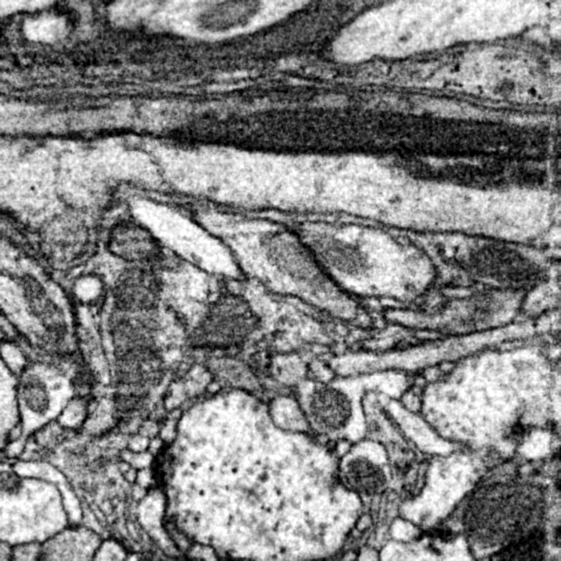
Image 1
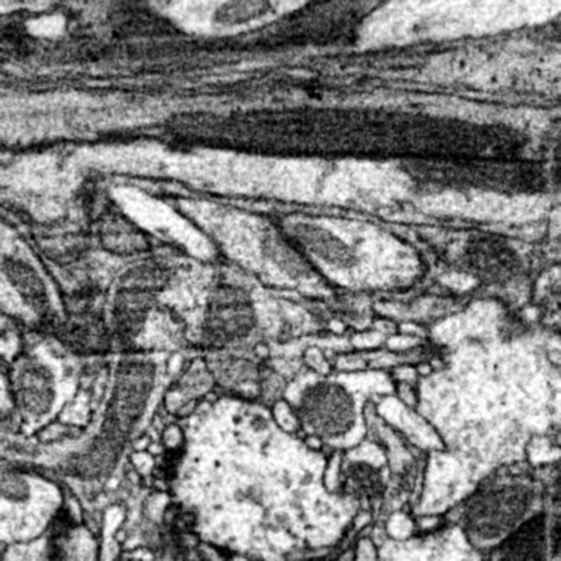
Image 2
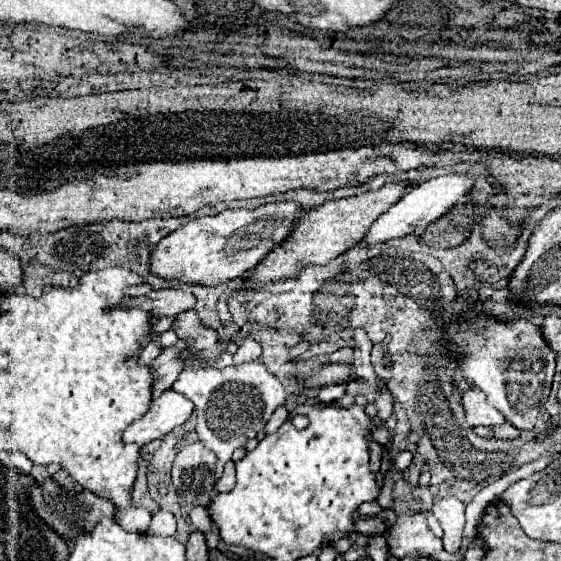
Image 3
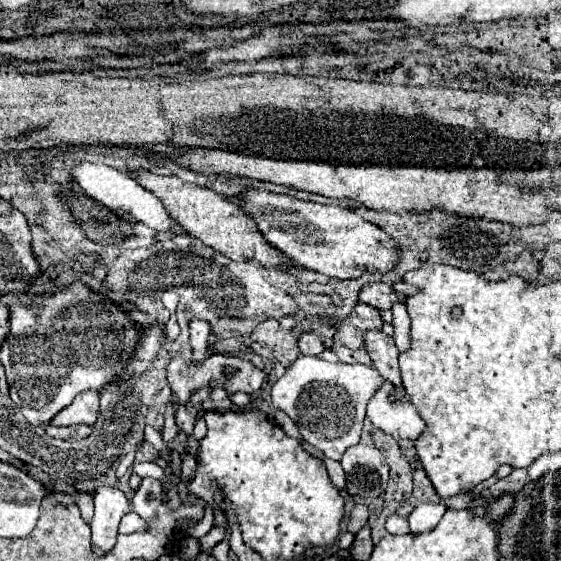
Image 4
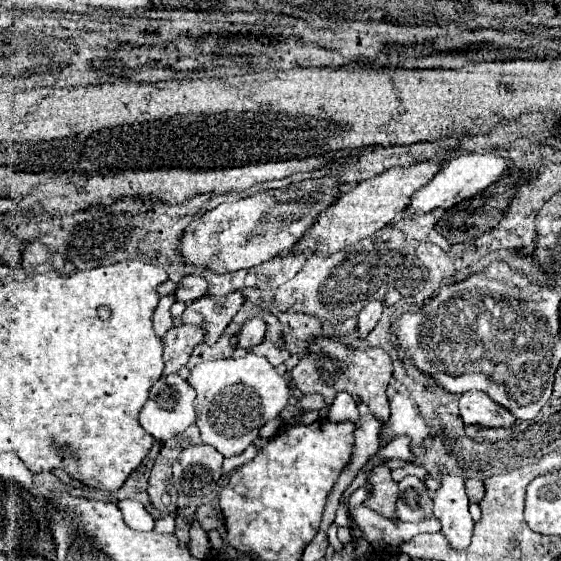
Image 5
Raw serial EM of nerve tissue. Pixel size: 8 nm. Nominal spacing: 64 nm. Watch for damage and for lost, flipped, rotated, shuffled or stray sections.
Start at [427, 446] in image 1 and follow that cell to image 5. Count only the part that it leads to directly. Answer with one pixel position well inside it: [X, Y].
[169, 409]

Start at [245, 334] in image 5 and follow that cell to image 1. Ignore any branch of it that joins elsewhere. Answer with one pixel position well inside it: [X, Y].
[318, 366]

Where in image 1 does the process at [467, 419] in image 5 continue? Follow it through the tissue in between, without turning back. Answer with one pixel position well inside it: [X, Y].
[72, 418]

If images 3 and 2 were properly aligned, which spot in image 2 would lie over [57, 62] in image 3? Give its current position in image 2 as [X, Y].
[503, 62]

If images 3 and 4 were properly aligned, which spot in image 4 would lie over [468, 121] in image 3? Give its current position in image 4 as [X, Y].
[92, 121]

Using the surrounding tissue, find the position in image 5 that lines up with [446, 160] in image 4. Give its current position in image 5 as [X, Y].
[114, 160]

